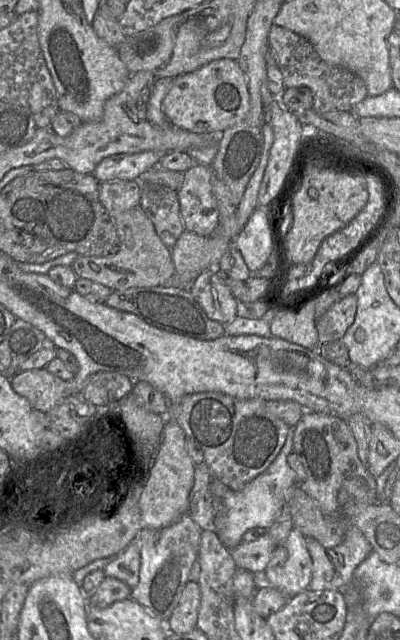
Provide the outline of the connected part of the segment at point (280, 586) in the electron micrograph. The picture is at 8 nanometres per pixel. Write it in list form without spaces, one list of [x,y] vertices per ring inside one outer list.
[[[293,528],[275,549],[264,570],[263,583],[291,598],[309,588],[311,579],[312,558],[307,548],[307,537]]]

